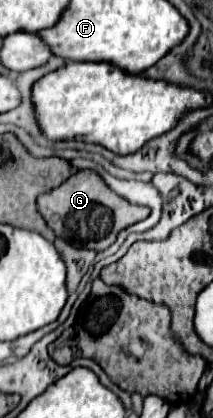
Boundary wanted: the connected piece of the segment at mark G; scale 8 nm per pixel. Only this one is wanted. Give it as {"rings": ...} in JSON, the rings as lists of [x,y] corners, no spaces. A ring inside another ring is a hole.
{"rings":[[[76,171],[60,187],[40,195],[36,205],[56,237],[68,241],[74,247],[86,247],[94,251],[104,251],[110,247],[122,229],[142,221],[150,213],[148,207],[132,205],[122,201],[122,197],[116,197],[116,193],[110,193],[110,189],[104,187],[102,177],[94,171]]]}

